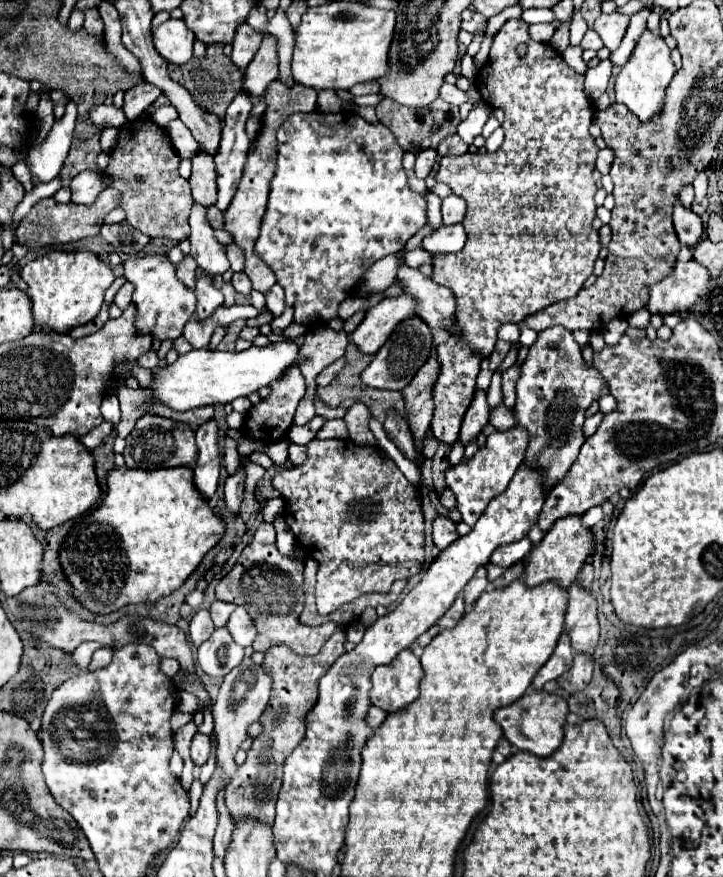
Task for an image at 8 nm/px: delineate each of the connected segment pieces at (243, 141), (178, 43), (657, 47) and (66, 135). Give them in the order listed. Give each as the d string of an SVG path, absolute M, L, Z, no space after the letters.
M243 89L233 97L231 105L227 107L227 113L225 113L225 119L223 119L223 131L221 131L221 141L219 141L219 149L215 153L215 167L217 167L217 185L219 185L219 197L217 197L217 207L221 211L225 211L231 203L231 197L235 195L235 189L239 185L239 177L241 177L241 171L243 171L243 165L245 165L245 159L247 159L247 151L249 151L249 145L251 141L247 139L245 135L245 123L247 123L247 117L249 117L249 111L253 107L253 97L249 93L243 93Z
M169 19L153 31L155 49L167 63L187 63L193 57L193 41L195 35L191 33L191 29L185 27L183 21Z
M645 31L639 39L631 59L623 65L617 81L615 81L615 97L617 103L623 103L633 115L639 117L639 121L649 121L651 117L659 115L659 109L663 109L665 91L675 75L675 65L671 63L671 49L663 41L663 37L653 35L651 31Z
M69 101L65 105L65 115L61 119L55 119L51 131L47 137L33 145L31 151L27 153L27 165L33 175L33 183L49 183L55 179L63 167L63 161L69 153L75 121L77 121L77 103Z

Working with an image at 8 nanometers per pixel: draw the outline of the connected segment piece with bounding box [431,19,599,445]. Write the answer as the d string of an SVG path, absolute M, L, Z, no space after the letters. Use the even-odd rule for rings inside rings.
M509 19L493 37L489 61L475 77L483 101L505 113L501 125L505 129L505 141L495 153L465 153L461 157L441 159L435 179L447 183L455 195L467 201L467 217L463 219L467 243L457 253L435 255L431 275L435 283L455 293L455 317L463 329L463 333L453 333L447 343L437 347L441 375L433 389L435 413L431 433L441 443L451 445L459 439L463 415L473 399L481 357L493 351L497 329L503 323L519 323L559 299L573 297L593 273L593 263L599 255L599 235L591 227L597 209L593 203L597 185L591 173L599 147L589 133L595 107L583 91L583 81L585 75L575 73L549 43L537 43L529 37L525 21ZM519 43L527 45L525 57L517 57L515 53Z

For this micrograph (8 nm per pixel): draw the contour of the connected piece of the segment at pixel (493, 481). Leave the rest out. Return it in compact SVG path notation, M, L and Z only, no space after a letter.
M515 425L509 431L493 431L491 435L487 435L485 445L479 447L471 459L461 459L461 463L451 465L447 469L447 473L445 473L447 487L455 493L457 509L469 527L473 527L479 521L487 503L495 495L499 495L507 489L511 477L515 475L515 469L525 459L527 445L529 445L529 433L523 433L523 427L519 427L519 425Z

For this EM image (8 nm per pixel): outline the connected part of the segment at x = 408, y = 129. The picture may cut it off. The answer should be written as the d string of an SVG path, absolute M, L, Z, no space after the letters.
M383 97L381 103L377 105L377 119L383 125L387 125L387 129L391 129L391 133L397 137L399 145L405 151L411 151L411 153L419 153L419 151L429 149L429 147L437 149L439 141L443 141L445 137L457 133L457 125L461 123L459 109L455 111L441 97L437 97L429 107L423 107L423 109L409 109L405 105L399 105L397 101L391 101L391 99Z

